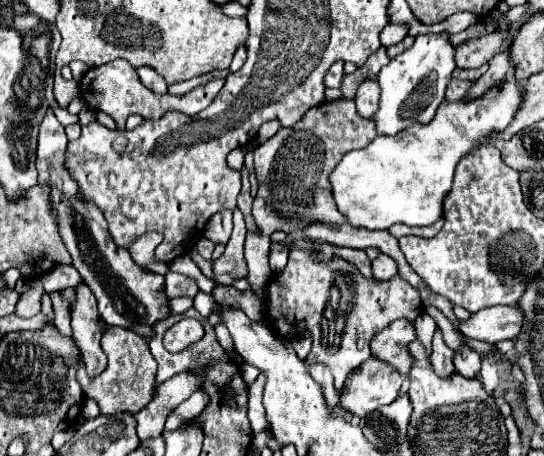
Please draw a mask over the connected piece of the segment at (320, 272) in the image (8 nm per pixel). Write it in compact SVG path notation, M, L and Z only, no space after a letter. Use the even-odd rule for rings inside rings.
M298 237L292 241L290 261L286 269L276 273L266 285L266 295L268 295L266 313L272 323L272 329L280 337L290 339L300 331L308 331L312 335L312 351L306 357L306 365L324 363L334 375L336 391L342 393L344 379L352 371L352 367L358 367L364 359L370 357L368 345L372 343L372 337L380 333L380 329L386 329L396 319L406 317L414 321L422 311L422 301L418 289L414 289L400 275L392 277L392 281L374 283L368 281L352 263L344 261L342 257L318 261L316 245L320 243L308 237ZM342 273L350 275L348 283L342 277ZM324 335L326 335L326 343L322 343ZM360 337L362 337L362 347L360 347Z

